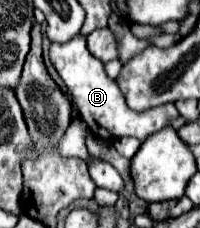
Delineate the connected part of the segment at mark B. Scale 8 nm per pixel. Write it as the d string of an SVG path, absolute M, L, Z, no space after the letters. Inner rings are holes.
M75 36L73 40L69 40L65 44L51 44L49 58L51 58L57 74L61 76L61 80L67 86L67 96L77 106L77 110L79 110L81 118L85 120L85 124L89 126L89 130L101 140L113 140L113 138L121 138L121 136L135 136L143 142L147 136L151 136L157 130L169 126L169 122L179 116L179 112L173 104L155 106L155 108L145 110L145 112L133 112L125 104L125 98L119 92L117 82L111 80L105 74L103 62L97 60L95 56L91 56L91 52L87 50L87 44L85 44L83 36Z

